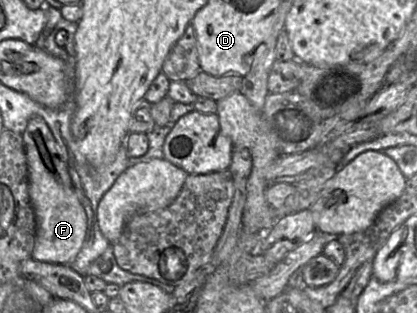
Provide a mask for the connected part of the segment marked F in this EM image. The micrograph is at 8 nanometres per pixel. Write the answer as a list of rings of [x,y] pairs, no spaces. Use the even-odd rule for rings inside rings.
[[[33,116],[21,134],[28,167],[28,192],[36,218],[36,239],[32,259],[54,264],[70,264],[80,252],[87,233],[87,215],[69,173],[69,163],[61,156],[52,131],[40,116]]]

